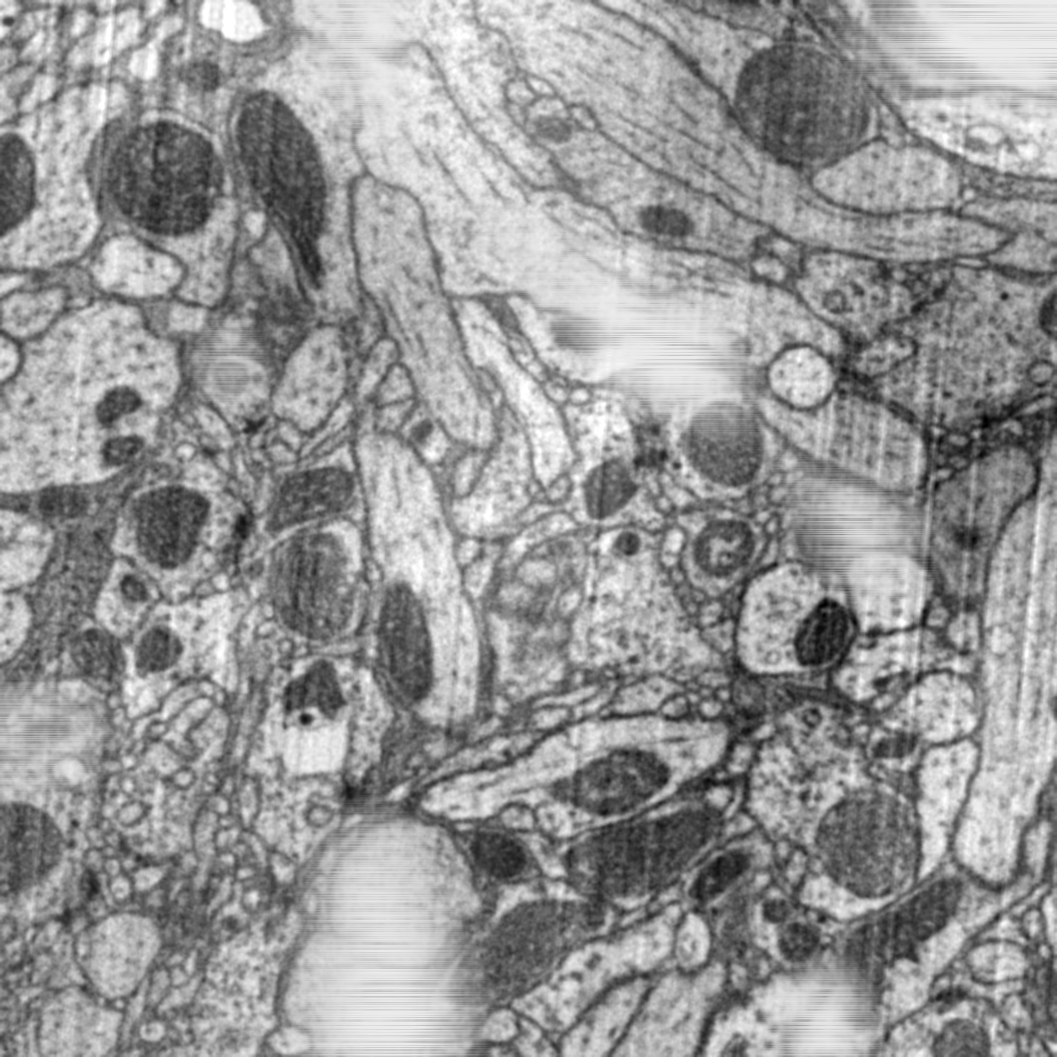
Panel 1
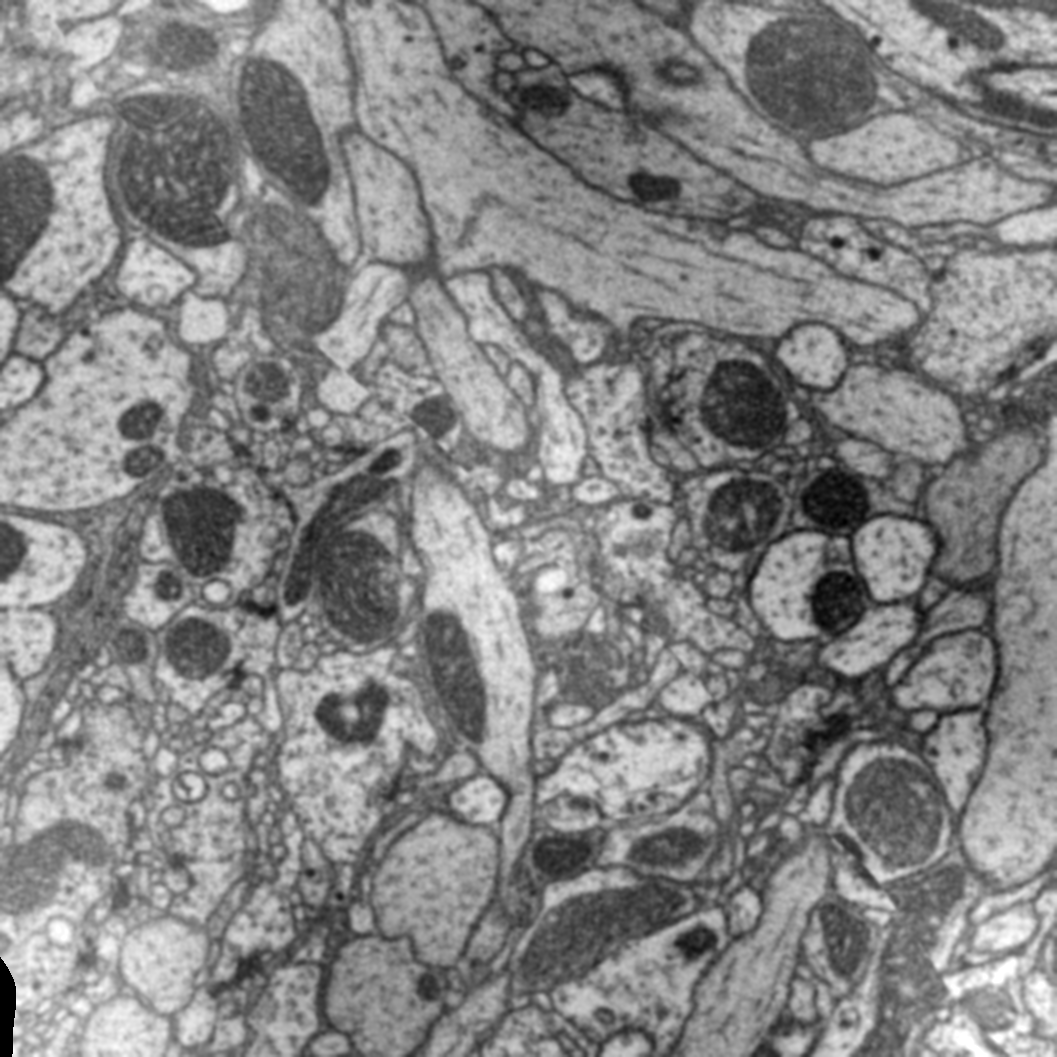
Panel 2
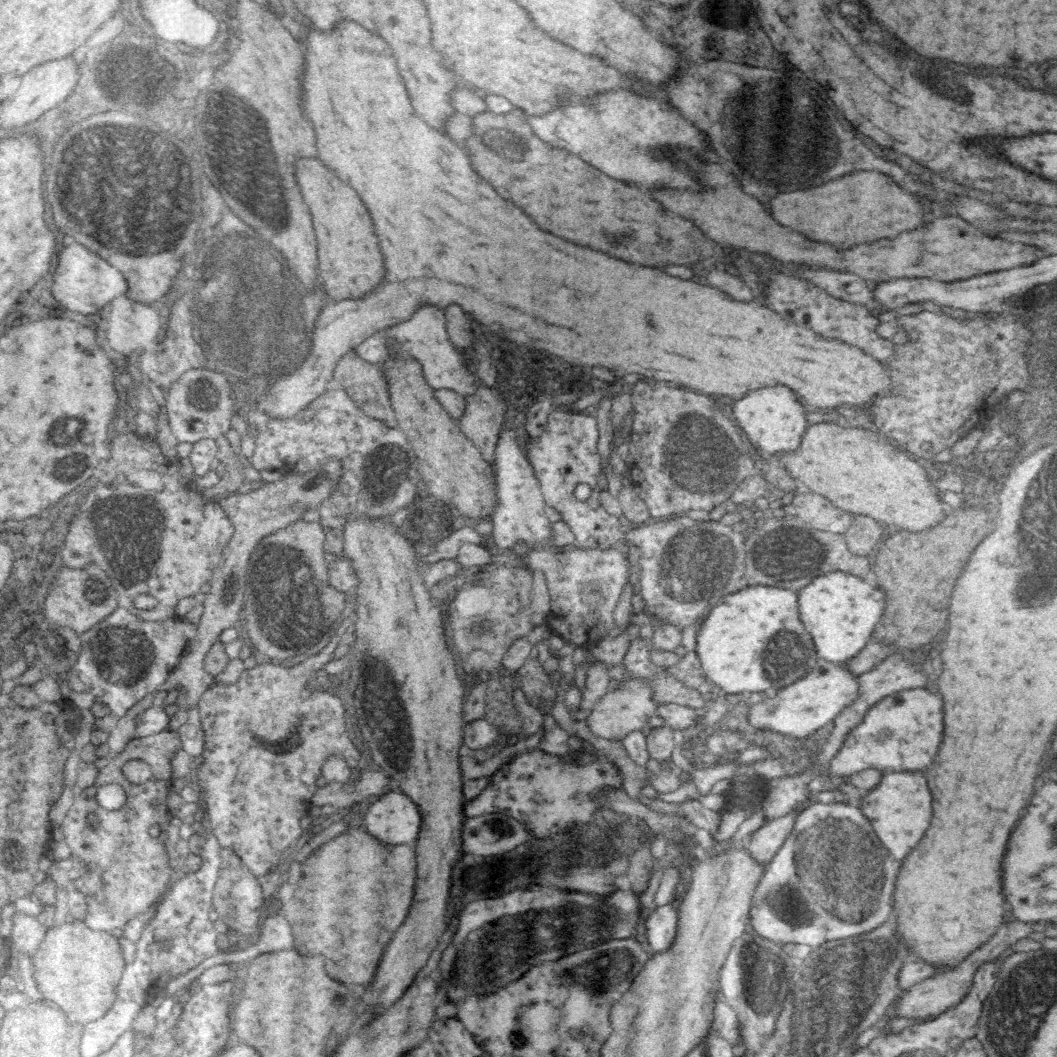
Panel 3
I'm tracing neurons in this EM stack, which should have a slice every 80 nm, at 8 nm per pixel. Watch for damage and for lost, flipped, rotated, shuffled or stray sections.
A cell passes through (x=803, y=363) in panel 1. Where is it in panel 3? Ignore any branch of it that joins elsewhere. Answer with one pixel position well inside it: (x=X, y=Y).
(x=774, y=422)

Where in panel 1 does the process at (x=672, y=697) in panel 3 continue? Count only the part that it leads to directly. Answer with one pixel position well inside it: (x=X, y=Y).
(x=631, y=620)

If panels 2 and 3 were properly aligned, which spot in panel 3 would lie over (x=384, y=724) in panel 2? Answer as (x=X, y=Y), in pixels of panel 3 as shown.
(x=307, y=739)

